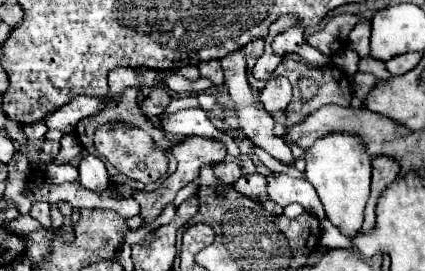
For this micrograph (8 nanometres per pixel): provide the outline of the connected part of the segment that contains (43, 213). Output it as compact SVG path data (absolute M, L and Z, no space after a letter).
M35 202L29 214L31 214L35 220L39 220L43 228L53 230L53 226L51 226L51 216L49 216L49 208L51 208L49 202Z

